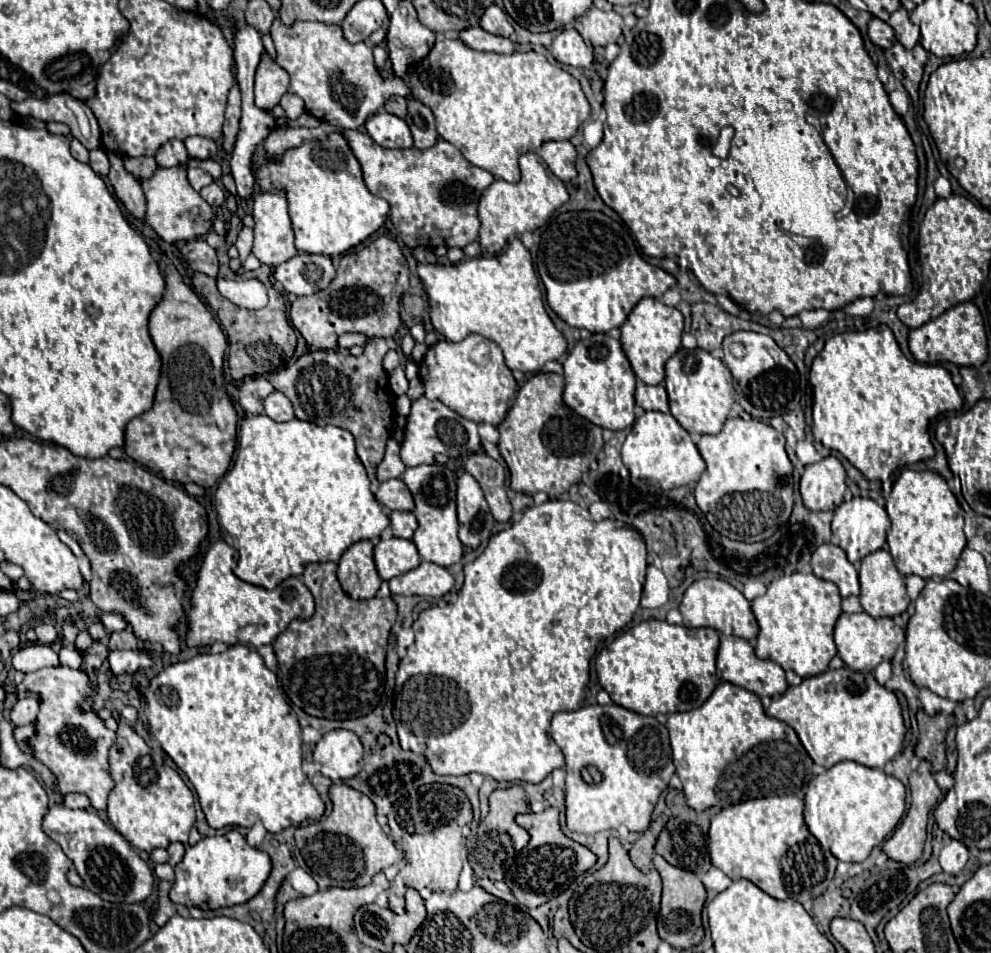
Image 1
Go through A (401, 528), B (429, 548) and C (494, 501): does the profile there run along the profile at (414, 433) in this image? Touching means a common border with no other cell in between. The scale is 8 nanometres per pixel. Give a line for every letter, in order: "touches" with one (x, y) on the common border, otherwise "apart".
A: apart
B: touches (420, 463)
C: touches (472, 453)

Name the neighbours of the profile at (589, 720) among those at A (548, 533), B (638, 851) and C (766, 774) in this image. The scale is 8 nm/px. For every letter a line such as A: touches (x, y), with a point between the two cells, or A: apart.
A: touches (551, 736)
B: touches (650, 823)
C: touches (670, 749)

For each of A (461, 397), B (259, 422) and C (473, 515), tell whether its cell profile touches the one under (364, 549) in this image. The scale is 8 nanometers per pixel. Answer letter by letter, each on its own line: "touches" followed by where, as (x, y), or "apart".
A: apart
B: touches (352, 545)
C: apart

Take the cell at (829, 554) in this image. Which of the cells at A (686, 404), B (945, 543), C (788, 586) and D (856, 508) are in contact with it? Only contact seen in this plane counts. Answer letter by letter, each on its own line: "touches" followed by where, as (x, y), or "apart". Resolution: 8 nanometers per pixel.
A: apart
B: apart
C: touches (829, 581)
D: touches (845, 553)

